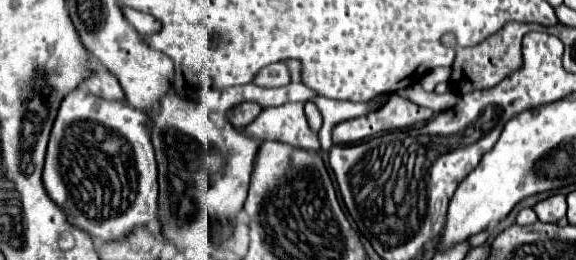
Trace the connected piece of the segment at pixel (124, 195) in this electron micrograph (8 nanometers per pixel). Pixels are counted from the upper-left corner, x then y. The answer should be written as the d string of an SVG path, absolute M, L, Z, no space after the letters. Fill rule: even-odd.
M85 88L73 90L51 130L43 186L73 226L103 240L121 238L135 226L155 220L157 164L151 132L137 132L137 110L127 102L103 102ZM93 132L105 132L107 140L93 142Z

